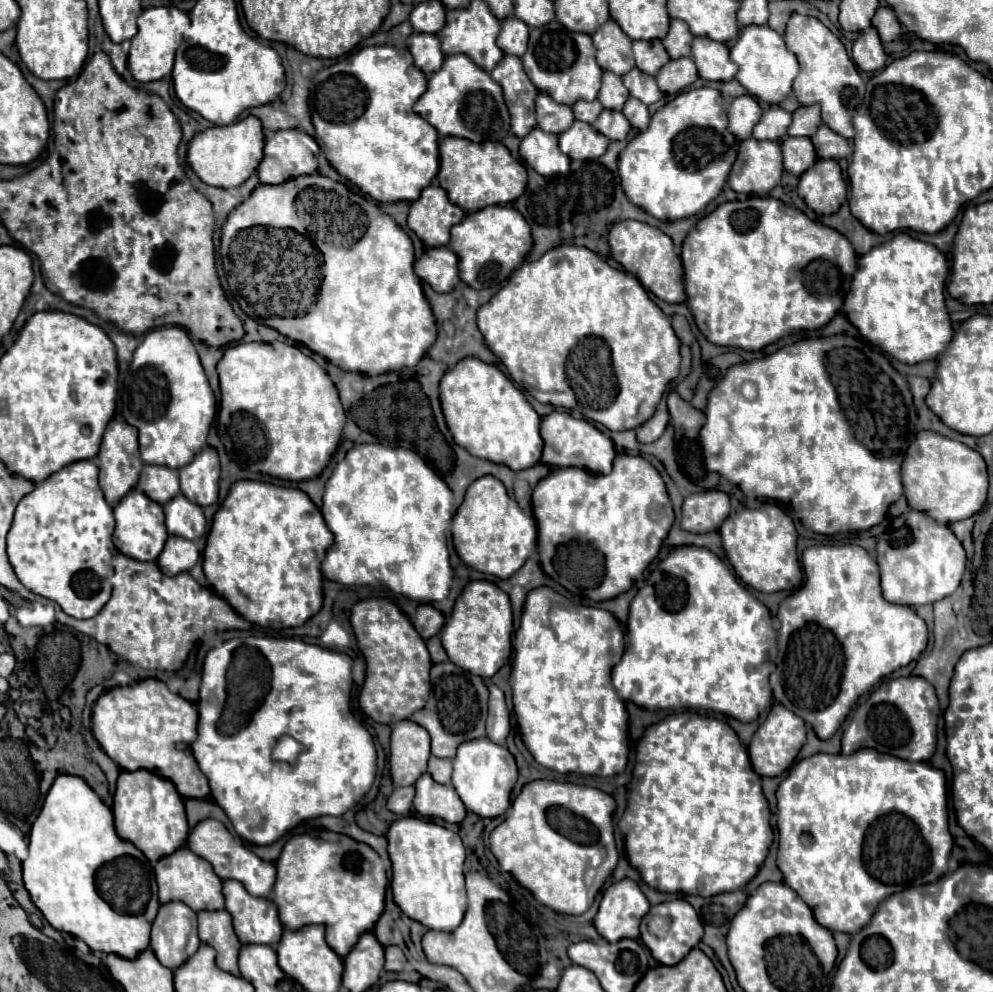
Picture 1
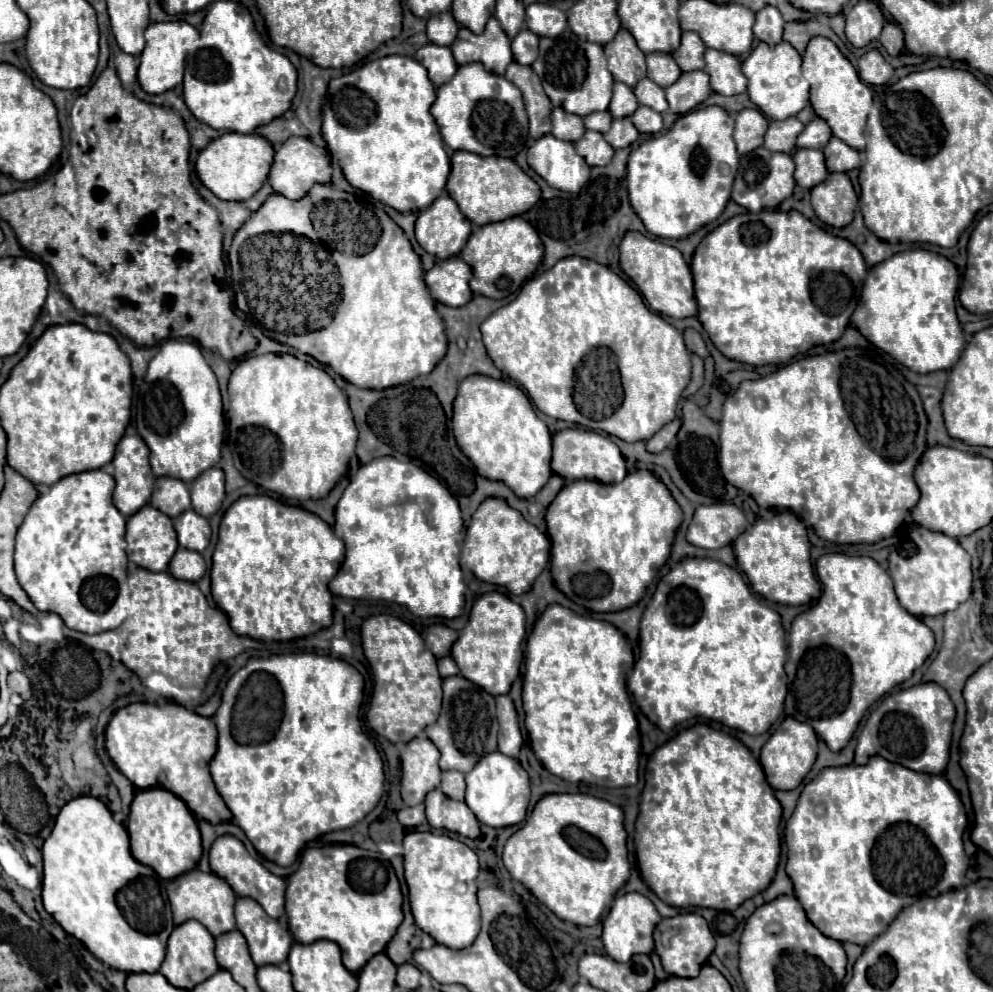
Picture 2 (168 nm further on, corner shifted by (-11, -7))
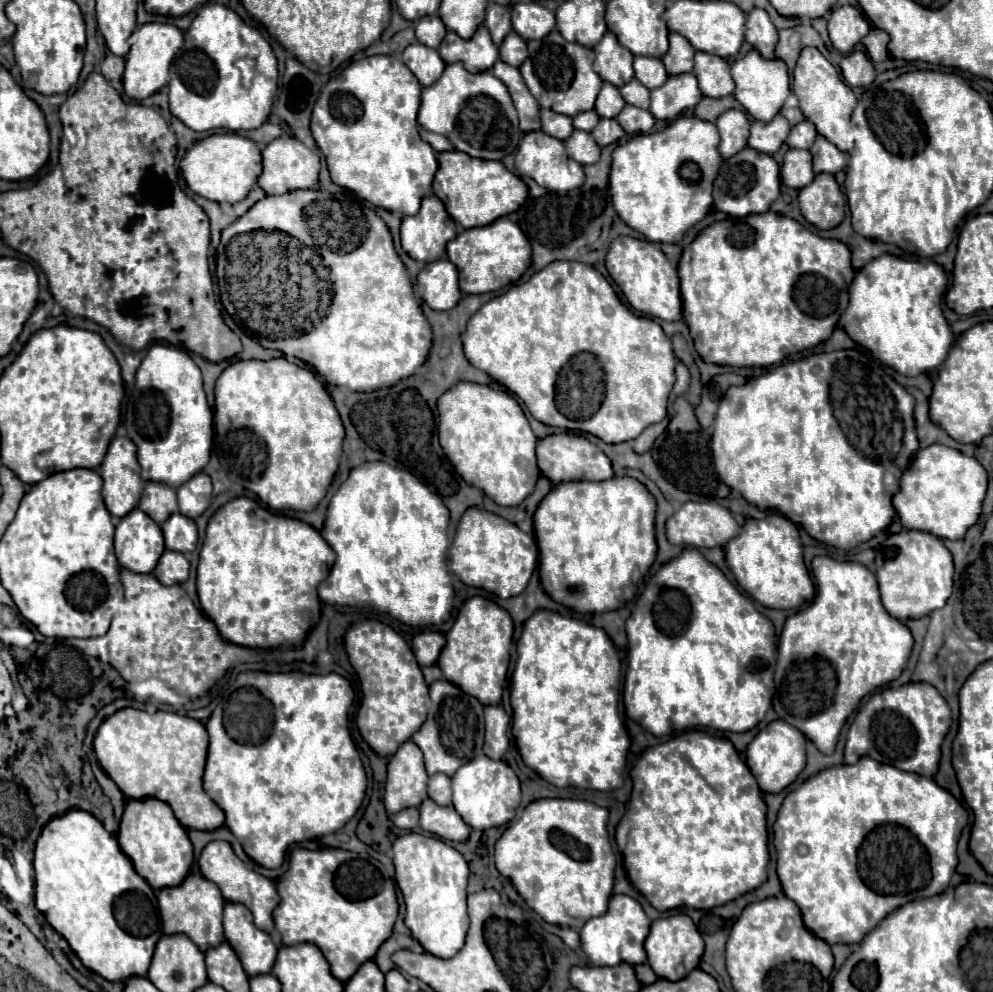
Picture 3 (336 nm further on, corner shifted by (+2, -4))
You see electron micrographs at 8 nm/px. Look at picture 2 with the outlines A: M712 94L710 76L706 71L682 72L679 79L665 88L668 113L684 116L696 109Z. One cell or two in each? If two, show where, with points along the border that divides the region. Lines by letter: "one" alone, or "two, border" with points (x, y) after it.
A: one

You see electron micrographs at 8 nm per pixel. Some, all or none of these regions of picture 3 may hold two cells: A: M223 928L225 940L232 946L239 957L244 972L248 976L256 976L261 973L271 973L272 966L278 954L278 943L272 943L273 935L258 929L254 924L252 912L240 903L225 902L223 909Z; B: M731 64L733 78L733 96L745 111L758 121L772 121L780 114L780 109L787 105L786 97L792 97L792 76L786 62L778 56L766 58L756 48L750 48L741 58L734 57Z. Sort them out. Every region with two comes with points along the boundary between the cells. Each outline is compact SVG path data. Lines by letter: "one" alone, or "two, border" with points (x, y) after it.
A: one
B: one

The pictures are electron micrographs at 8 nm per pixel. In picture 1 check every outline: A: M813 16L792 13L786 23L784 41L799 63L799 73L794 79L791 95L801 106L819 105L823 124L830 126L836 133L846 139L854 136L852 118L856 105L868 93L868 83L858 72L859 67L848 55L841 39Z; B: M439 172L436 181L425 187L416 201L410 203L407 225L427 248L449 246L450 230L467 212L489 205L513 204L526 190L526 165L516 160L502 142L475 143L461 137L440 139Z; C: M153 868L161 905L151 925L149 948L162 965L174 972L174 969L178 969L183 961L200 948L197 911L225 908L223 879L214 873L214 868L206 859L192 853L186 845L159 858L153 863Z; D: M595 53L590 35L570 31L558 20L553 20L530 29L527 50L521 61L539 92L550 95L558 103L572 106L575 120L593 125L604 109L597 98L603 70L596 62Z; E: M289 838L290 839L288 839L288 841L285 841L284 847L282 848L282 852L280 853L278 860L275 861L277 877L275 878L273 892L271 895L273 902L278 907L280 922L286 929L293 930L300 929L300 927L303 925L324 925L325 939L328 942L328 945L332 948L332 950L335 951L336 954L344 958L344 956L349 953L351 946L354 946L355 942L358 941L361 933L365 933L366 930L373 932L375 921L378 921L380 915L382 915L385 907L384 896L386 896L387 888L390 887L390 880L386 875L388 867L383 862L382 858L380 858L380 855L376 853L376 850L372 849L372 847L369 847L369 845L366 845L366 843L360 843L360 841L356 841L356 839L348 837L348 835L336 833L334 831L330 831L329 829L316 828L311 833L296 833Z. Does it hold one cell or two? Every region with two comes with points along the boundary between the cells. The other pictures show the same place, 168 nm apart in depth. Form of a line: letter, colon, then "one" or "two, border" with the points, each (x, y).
A: one
B: two, border (435, 182), (449, 198), (465, 213)
C: two, border (161, 903), (170, 900), (181, 900), (196, 912)
D: two, border (597, 98), (591, 100), (580, 98), (570, 105)
E: one

